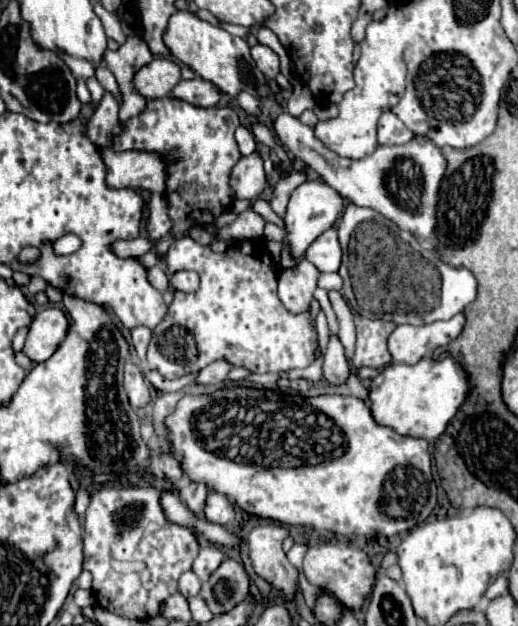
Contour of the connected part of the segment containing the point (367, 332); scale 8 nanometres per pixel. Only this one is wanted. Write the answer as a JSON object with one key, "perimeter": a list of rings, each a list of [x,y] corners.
{"perimeter":[[[354,315],[356,325],[356,367],[374,367],[384,369],[392,363],[392,355],[388,351],[388,337],[398,327],[394,321],[382,319],[366,319],[362,315]]]}

